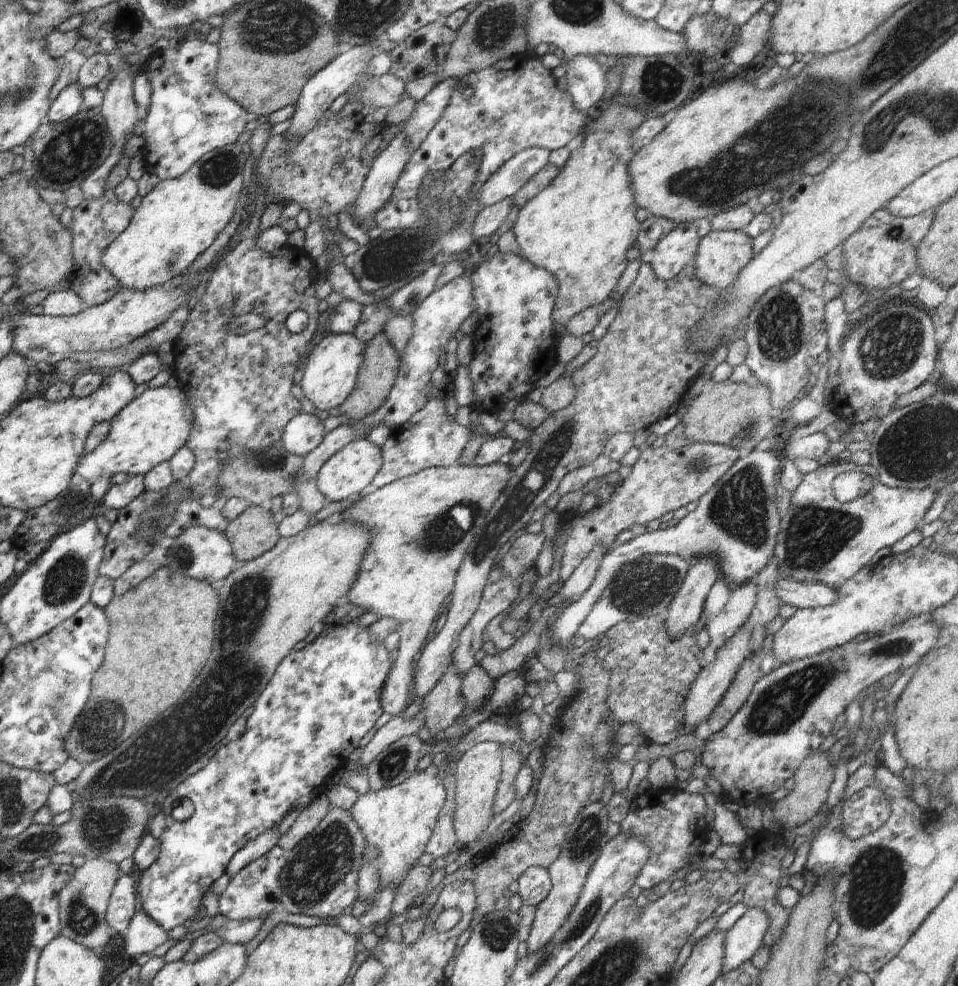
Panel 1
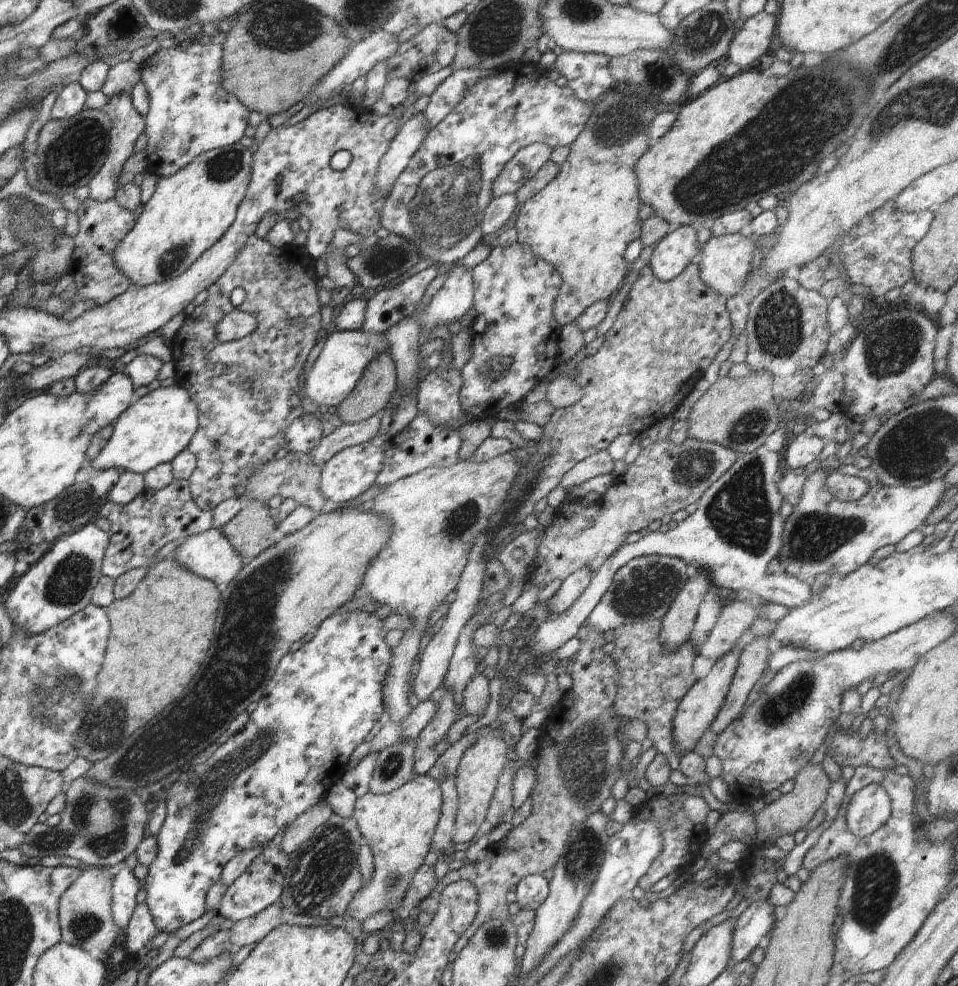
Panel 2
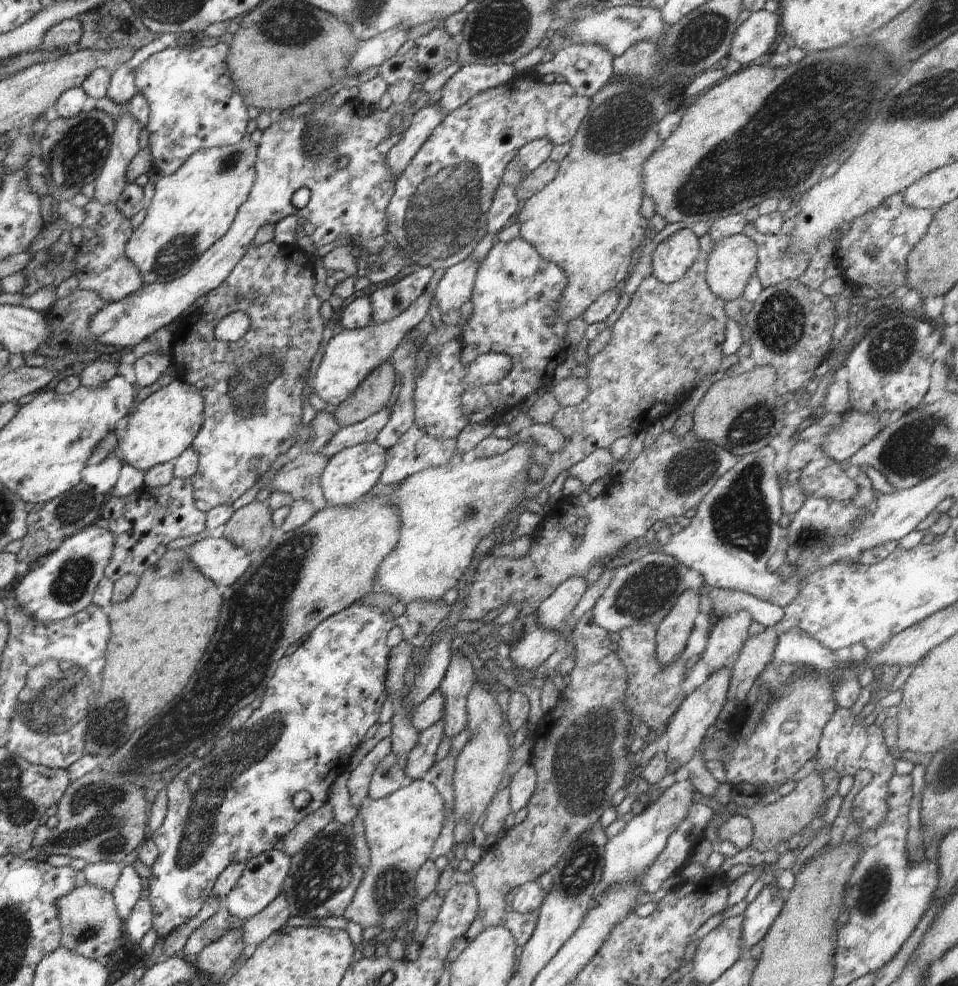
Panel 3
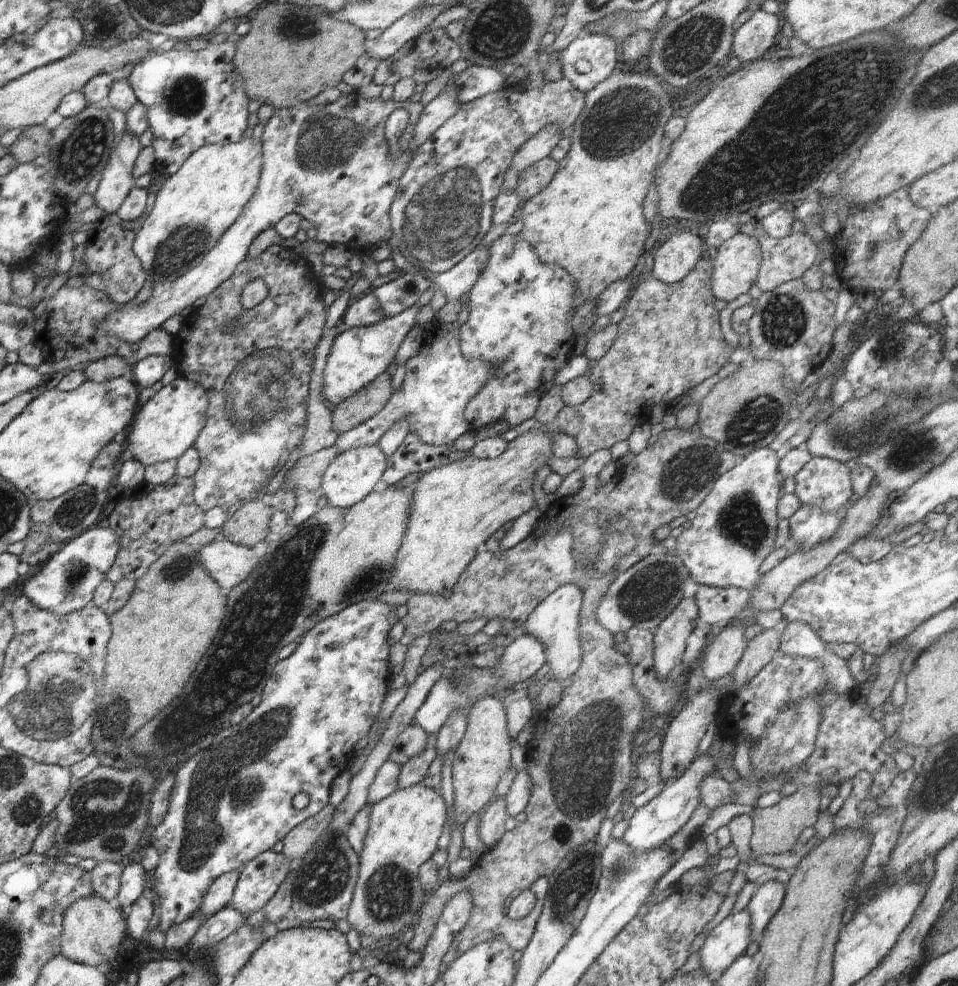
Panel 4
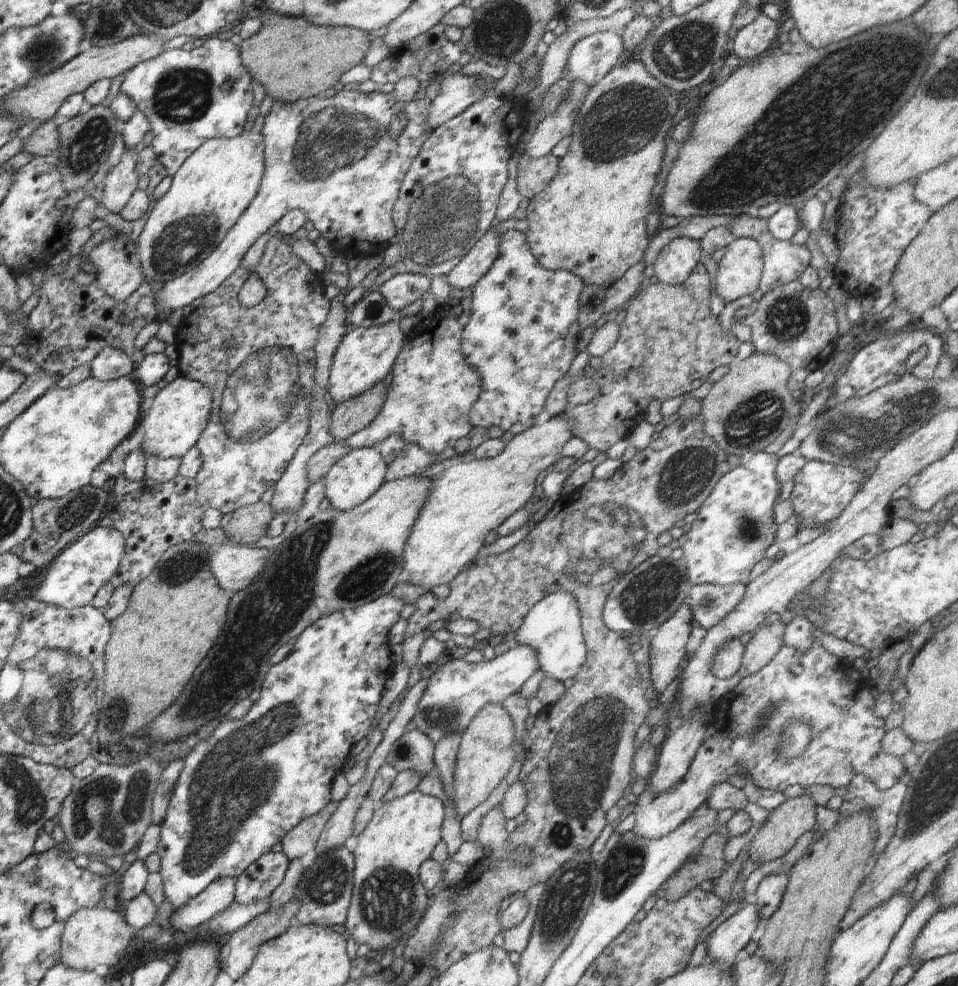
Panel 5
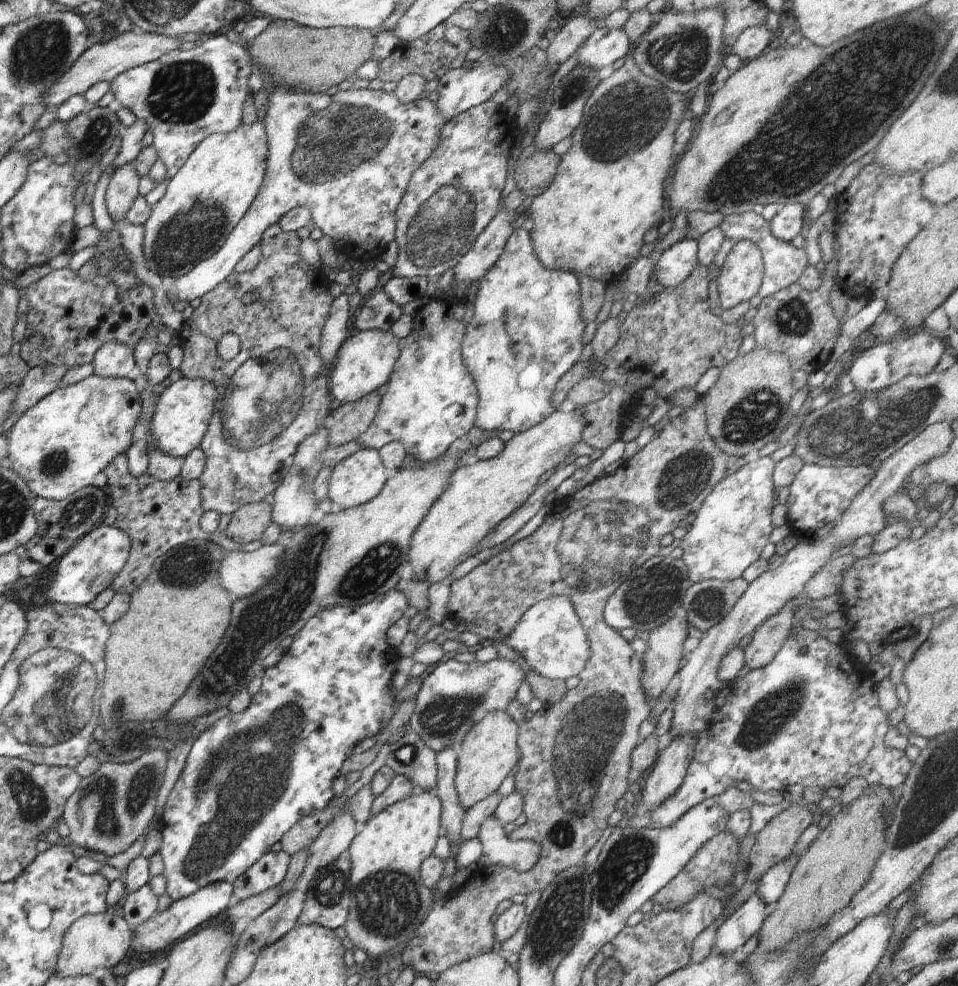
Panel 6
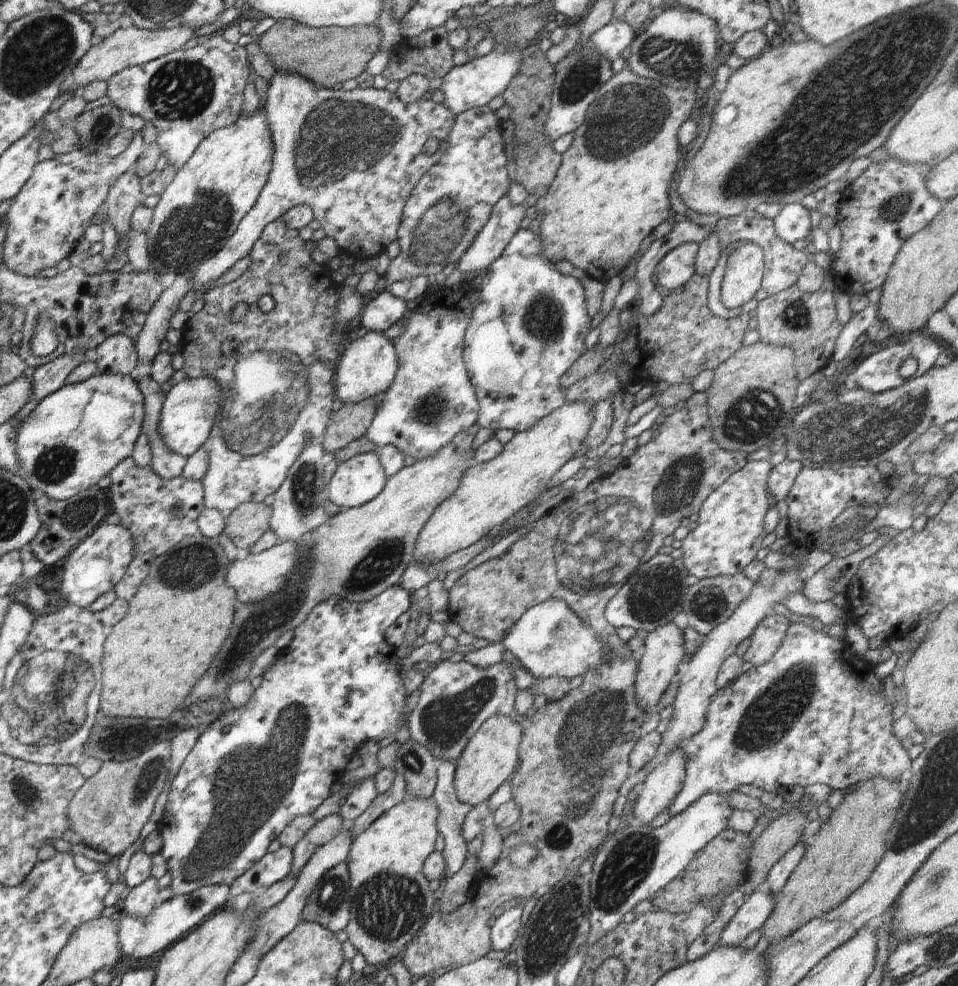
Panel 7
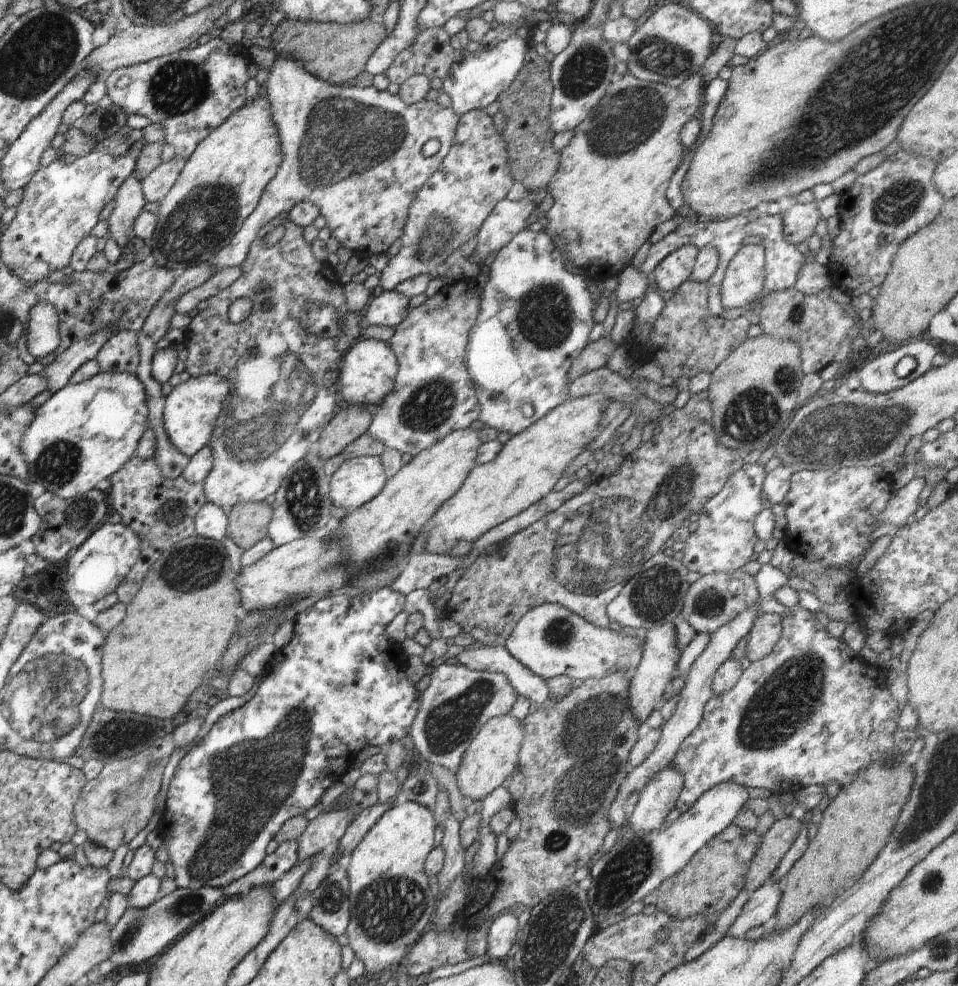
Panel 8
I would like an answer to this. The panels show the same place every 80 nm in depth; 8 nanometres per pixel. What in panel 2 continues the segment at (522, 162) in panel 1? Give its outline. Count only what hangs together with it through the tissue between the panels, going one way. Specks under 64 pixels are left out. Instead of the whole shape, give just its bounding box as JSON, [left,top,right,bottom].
[491,143,553,198]

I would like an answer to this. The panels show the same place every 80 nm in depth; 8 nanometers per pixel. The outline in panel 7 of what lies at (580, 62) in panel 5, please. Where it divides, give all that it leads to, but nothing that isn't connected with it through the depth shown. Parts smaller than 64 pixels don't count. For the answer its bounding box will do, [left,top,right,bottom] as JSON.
[589,19,636,63]

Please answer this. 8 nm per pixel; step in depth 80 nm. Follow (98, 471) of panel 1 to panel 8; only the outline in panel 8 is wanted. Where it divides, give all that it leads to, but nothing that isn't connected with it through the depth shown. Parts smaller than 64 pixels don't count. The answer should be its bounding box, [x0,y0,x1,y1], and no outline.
[163,374,231,457]

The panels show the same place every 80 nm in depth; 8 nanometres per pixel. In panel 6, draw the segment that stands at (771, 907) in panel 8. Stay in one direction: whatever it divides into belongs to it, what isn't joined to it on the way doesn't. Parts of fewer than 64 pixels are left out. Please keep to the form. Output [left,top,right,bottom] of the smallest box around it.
[713,894,767,956]

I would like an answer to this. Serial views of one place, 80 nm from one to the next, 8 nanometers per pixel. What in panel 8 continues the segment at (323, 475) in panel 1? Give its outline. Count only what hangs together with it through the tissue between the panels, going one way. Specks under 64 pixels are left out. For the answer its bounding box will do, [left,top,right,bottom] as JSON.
[328,455,388,512]

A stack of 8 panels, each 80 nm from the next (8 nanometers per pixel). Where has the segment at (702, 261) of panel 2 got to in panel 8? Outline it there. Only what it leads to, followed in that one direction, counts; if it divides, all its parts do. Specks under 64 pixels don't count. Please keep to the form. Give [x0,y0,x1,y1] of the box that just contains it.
[722,245,766,309]

